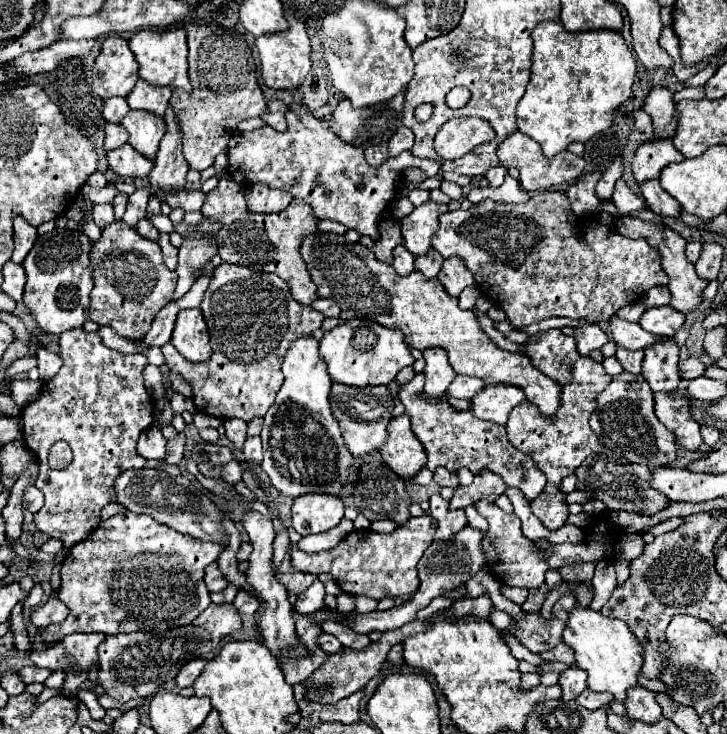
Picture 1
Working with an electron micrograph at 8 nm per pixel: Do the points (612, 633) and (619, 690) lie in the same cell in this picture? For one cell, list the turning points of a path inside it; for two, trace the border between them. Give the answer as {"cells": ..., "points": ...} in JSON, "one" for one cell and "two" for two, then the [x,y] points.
{"cells":"one","points":[[611,662]]}

